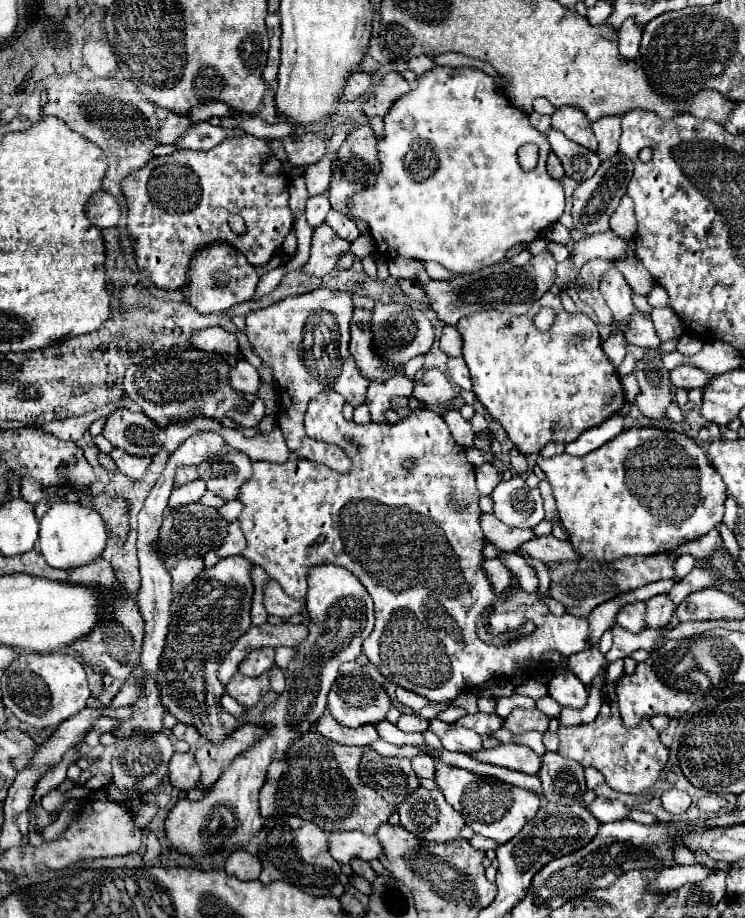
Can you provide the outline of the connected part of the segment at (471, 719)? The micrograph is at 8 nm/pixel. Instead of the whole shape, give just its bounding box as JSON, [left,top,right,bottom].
[456,713,502,737]

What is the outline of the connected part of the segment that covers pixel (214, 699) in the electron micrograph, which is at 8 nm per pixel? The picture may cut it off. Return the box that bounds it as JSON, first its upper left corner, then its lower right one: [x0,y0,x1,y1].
[156,555,254,743]

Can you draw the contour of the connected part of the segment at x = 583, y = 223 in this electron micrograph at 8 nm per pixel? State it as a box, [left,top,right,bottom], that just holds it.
[572,155,632,235]

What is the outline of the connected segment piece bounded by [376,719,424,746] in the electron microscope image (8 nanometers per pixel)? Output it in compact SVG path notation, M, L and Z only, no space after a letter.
M388 720L381 721L377 724L377 731L379 736L393 745L416 745L422 743L424 738L419 733L404 733L395 724Z

